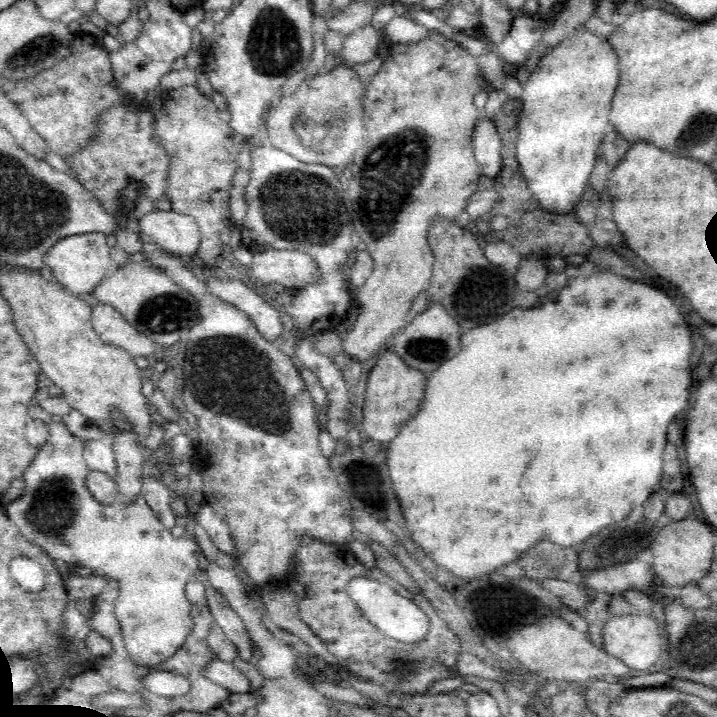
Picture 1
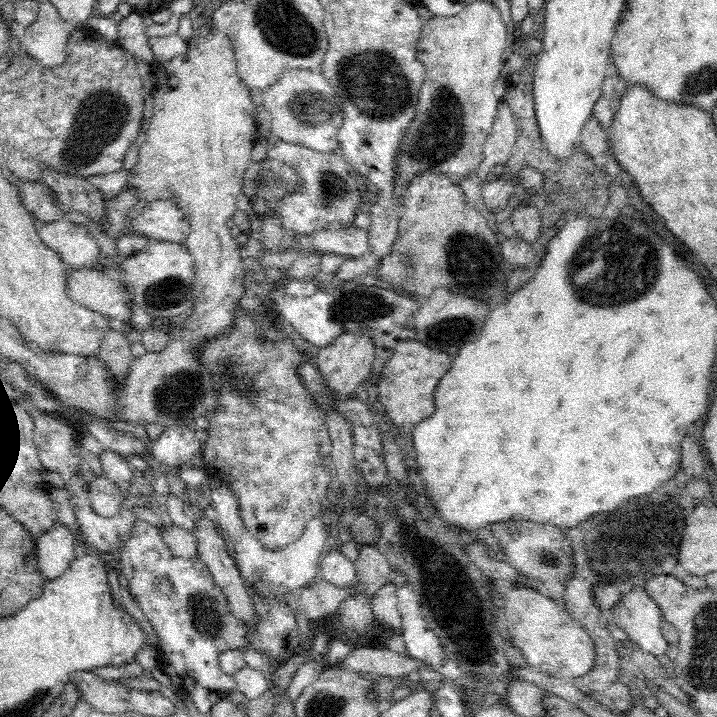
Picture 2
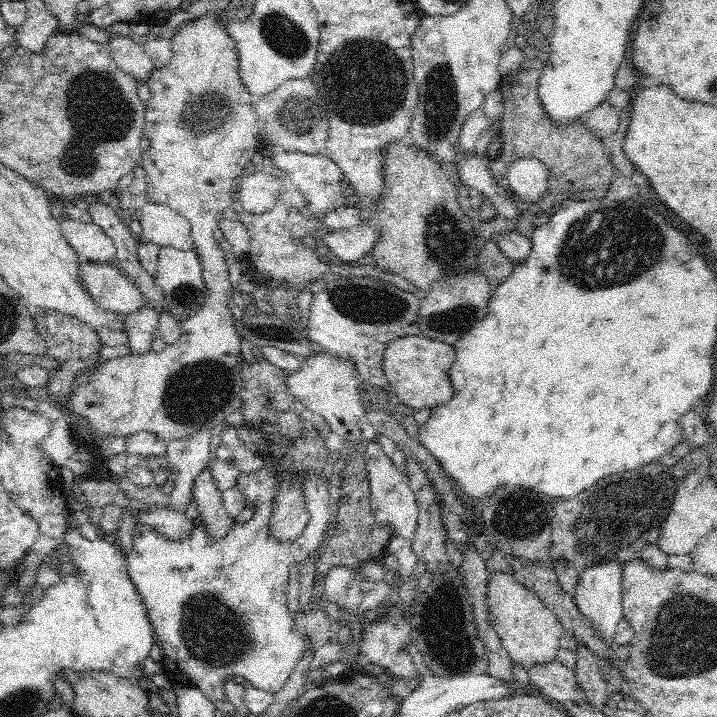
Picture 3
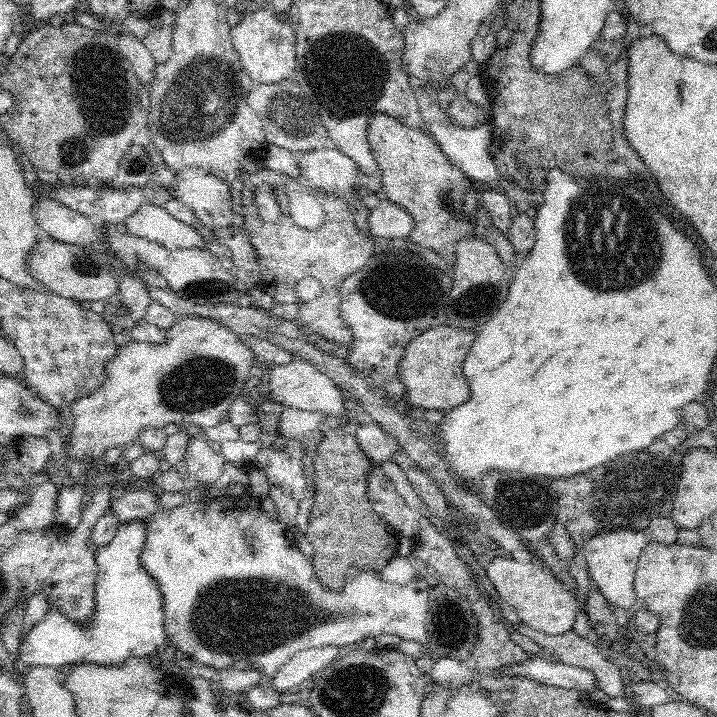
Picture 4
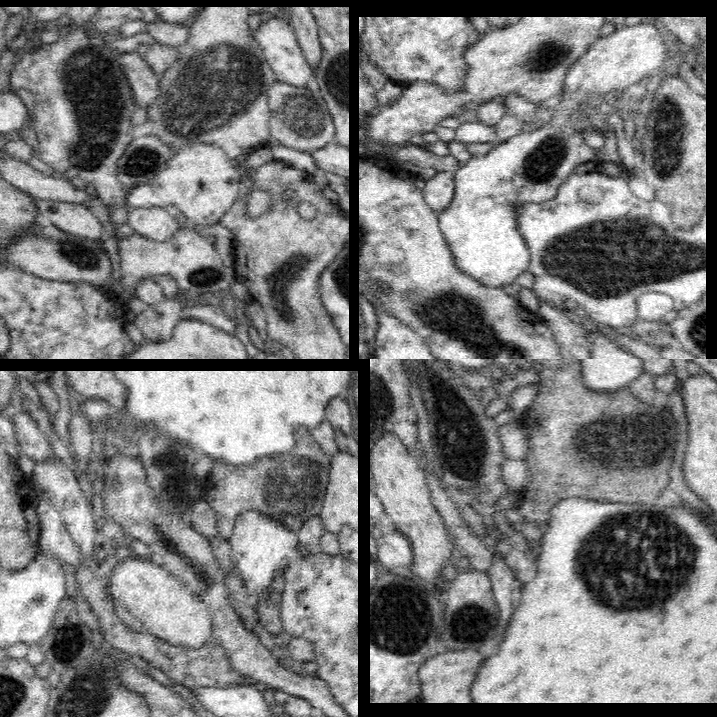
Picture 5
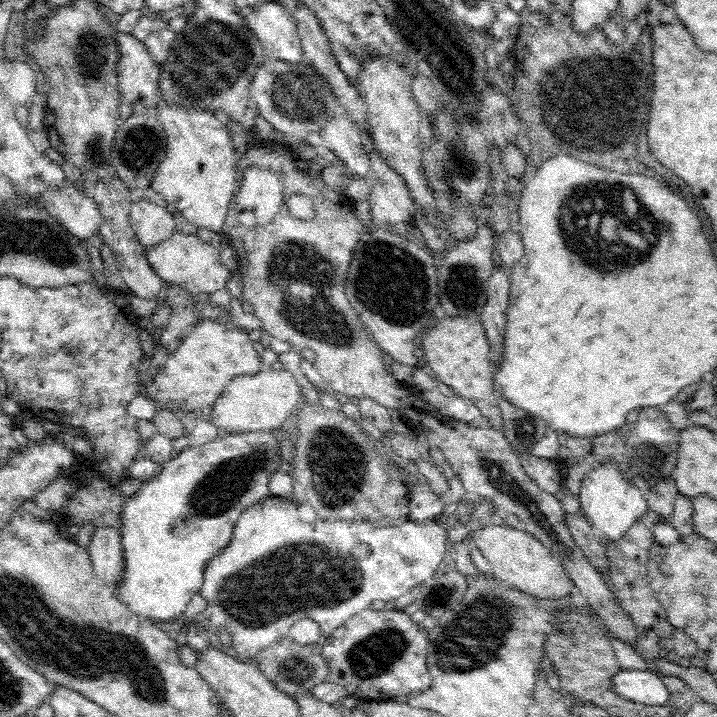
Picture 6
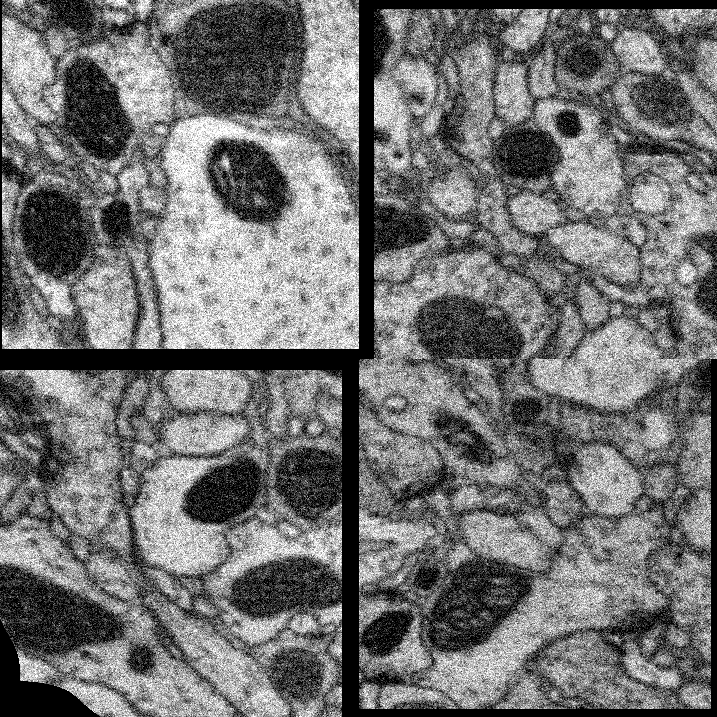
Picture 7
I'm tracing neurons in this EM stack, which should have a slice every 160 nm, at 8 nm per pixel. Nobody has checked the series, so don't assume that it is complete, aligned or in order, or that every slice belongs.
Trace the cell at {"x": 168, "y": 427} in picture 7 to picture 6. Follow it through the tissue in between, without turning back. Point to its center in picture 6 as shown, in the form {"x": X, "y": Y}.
{"x": 257, "y": 403}

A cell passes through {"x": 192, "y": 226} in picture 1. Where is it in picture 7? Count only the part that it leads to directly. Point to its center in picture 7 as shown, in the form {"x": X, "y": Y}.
{"x": 533, "y": 213}

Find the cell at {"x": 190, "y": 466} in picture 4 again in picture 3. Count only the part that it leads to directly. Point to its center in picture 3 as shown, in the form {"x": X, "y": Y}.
{"x": 218, "y": 526}

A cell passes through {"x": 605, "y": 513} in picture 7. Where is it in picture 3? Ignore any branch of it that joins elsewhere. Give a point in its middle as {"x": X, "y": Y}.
{"x": 598, "y": 590}

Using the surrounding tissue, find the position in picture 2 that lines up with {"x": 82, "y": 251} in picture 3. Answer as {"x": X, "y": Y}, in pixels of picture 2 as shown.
{"x": 60, "y": 242}

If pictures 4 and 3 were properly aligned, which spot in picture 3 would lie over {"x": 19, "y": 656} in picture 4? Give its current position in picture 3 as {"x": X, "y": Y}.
{"x": 30, "y": 645}

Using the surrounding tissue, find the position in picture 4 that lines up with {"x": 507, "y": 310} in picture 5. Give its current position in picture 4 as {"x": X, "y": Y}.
{"x": 162, "y": 672}

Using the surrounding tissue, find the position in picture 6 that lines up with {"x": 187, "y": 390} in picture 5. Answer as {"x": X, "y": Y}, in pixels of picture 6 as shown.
{"x": 539, "y": 395}

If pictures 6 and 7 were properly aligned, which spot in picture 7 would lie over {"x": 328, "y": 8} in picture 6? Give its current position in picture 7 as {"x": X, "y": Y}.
{"x": 678, "y": 22}

